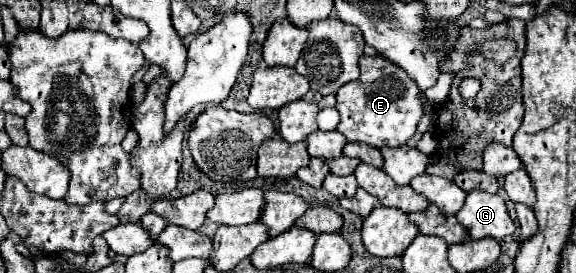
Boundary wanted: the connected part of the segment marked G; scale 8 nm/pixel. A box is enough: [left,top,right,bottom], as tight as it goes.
[456,190,516,240]

